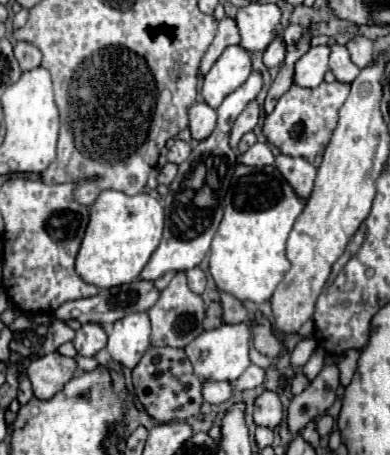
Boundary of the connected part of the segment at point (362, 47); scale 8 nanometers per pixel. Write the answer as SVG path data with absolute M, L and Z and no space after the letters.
M355 36L347 42L347 50L351 54L351 60L355 66L365 68L373 62L373 42L365 36Z

